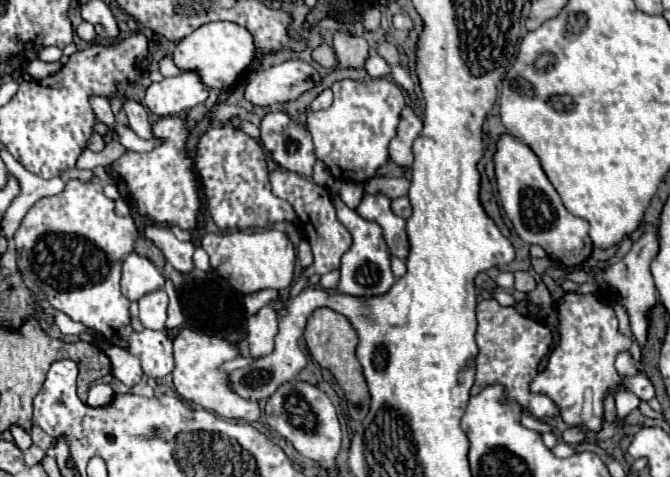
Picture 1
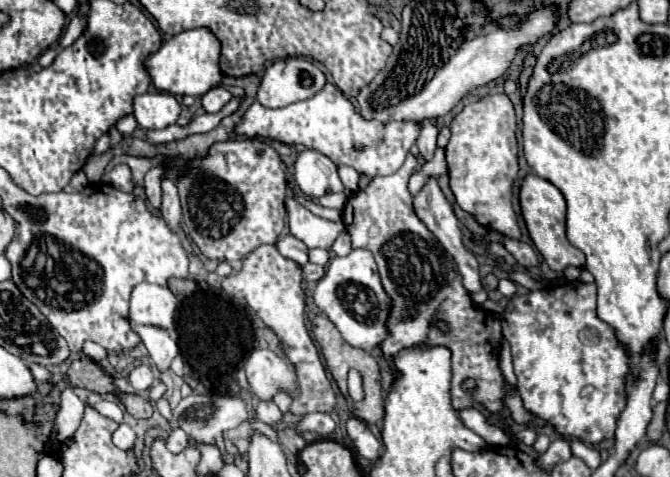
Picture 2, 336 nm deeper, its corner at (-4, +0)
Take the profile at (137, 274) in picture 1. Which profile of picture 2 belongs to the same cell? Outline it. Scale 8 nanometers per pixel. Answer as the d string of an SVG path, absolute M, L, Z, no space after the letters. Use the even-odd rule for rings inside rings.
M139 284L131 294L131 322L139 326L159 326L169 330L177 310L177 298L169 288L157 284Z

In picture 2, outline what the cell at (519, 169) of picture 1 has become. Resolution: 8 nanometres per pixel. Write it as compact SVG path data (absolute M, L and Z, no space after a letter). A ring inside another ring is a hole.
M529 174L523 180L519 200L521 200L521 212L523 212L523 218L527 222L529 236L533 240L535 248L545 258L545 262L549 264L549 268L557 274L561 274L567 266L583 268L585 254L581 250L577 250L575 246L571 246L567 236L565 236L565 198L563 198L563 194L551 182L543 180L535 174Z

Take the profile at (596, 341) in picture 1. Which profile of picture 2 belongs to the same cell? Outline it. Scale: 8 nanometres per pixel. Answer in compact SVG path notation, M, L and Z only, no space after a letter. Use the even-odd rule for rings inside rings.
M571 282L545 290L531 290L515 296L505 306L501 316L503 338L511 346L513 370L517 376L517 390L523 406L533 416L551 422L565 438L579 438L597 446L601 440L613 438L619 414L627 404L625 382L631 370L631 358L617 342L613 328L601 322L595 314L597 286L585 282Z

